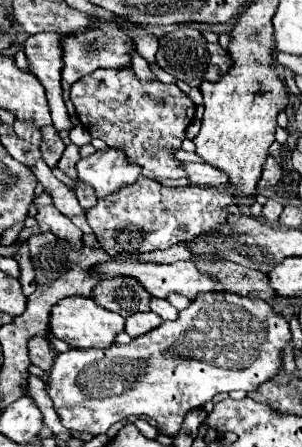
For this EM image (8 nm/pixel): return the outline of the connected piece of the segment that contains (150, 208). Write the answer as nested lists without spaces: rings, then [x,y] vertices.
[[[138,177],[126,189],[98,199],[96,207],[86,209],[88,225],[92,227],[100,245],[110,253],[138,253],[152,249],[168,249],[178,241],[190,241],[198,233],[214,233],[226,219],[222,207],[236,203],[236,193],[214,191],[202,187],[164,187],[154,179]]]

